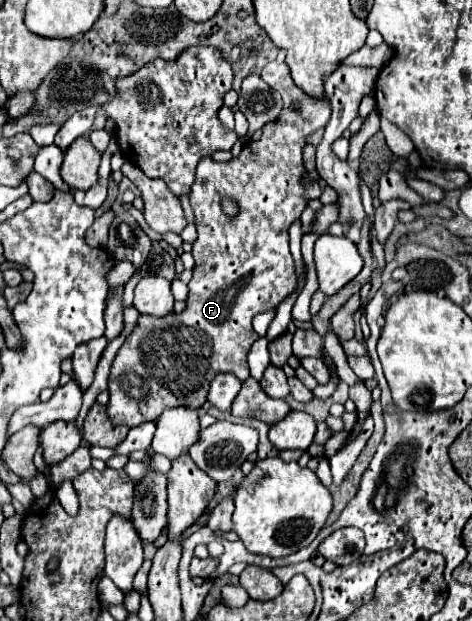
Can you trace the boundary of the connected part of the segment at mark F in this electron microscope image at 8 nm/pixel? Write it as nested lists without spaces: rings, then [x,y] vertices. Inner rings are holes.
[[[282,53],[276,61],[264,67],[262,79],[272,79],[272,87],[284,99],[280,121],[266,125],[262,129],[260,141],[248,141],[240,157],[234,157],[228,163],[218,163],[212,157],[200,159],[196,167],[196,181],[190,189],[190,205],[196,217],[194,225],[198,231],[198,239],[192,245],[196,265],[190,279],[190,299],[186,301],[186,309],[182,313],[170,313],[160,319],[148,315],[138,317],[138,325],[120,347],[110,371],[110,401],[106,411],[114,425],[136,427],[146,421],[156,421],[164,409],[174,407],[198,409],[206,401],[212,379],[220,373],[232,373],[240,381],[246,381],[250,377],[246,353],[250,345],[258,339],[252,329],[252,319],[262,311],[274,311],[280,301],[296,287],[296,267],[288,247],[288,227],[294,219],[300,217],[306,201],[318,199],[322,193],[320,185],[304,187],[300,183],[302,173],[306,171],[302,165],[302,147],[306,145],[306,135],[314,133],[320,127],[326,127],[332,117],[332,107],[326,95],[312,97],[294,83],[288,65],[282,59]],[[224,199],[232,199],[238,205],[236,215],[230,217],[224,213]]]

